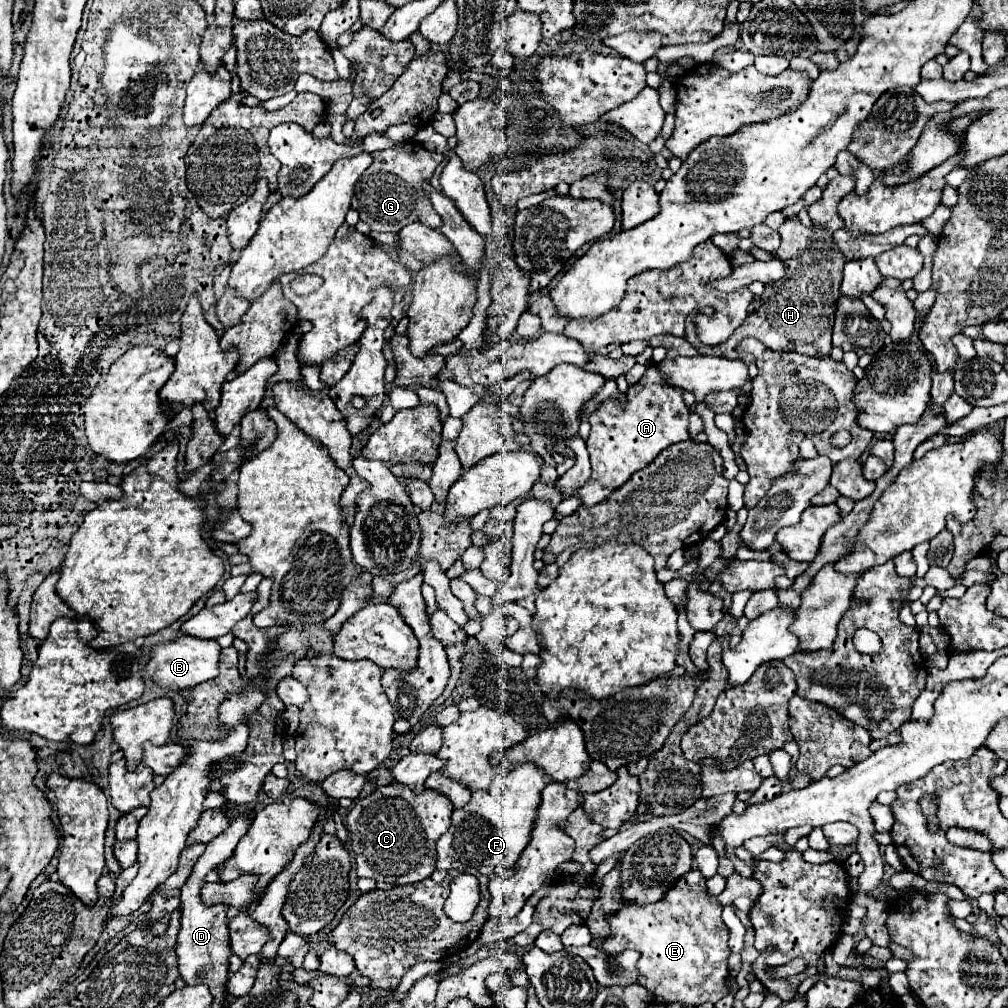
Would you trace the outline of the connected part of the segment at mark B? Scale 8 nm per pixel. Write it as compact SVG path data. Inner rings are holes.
M181 636L177 642L157 644L151 648L151 656L147 662L149 678L167 690L187 690L205 680L217 676L217 660L219 660L221 646L215 640L199 640L193 636Z

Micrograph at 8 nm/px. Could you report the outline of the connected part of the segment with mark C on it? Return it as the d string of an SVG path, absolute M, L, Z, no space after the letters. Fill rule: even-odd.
M389 784L355 802L345 818L355 854L357 874L375 882L415 884L435 872L435 844L451 826L451 804L435 790L415 794L407 786Z

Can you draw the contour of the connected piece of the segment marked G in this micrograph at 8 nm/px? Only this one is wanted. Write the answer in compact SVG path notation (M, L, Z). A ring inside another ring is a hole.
M407 140L399 146L373 152L371 166L361 174L355 184L355 194L351 208L359 212L359 218L377 232L397 234L403 226L411 222L421 222L429 228L439 228L441 218L431 206L427 194L423 194L421 184L433 178L435 168L443 162L443 154L425 150L419 142Z

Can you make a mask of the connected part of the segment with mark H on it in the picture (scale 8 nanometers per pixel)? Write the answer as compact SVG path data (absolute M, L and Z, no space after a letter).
M789 218L779 226L781 244L771 256L785 262L785 276L779 282L767 284L761 294L761 306L753 312L747 322L743 322L731 338L719 350L735 348L743 338L755 336L767 348L775 352L799 352L807 356L829 356L831 354L831 334L835 322L835 306L841 296L839 286L843 280L845 258L833 244L829 232L815 232L805 228L799 218Z

